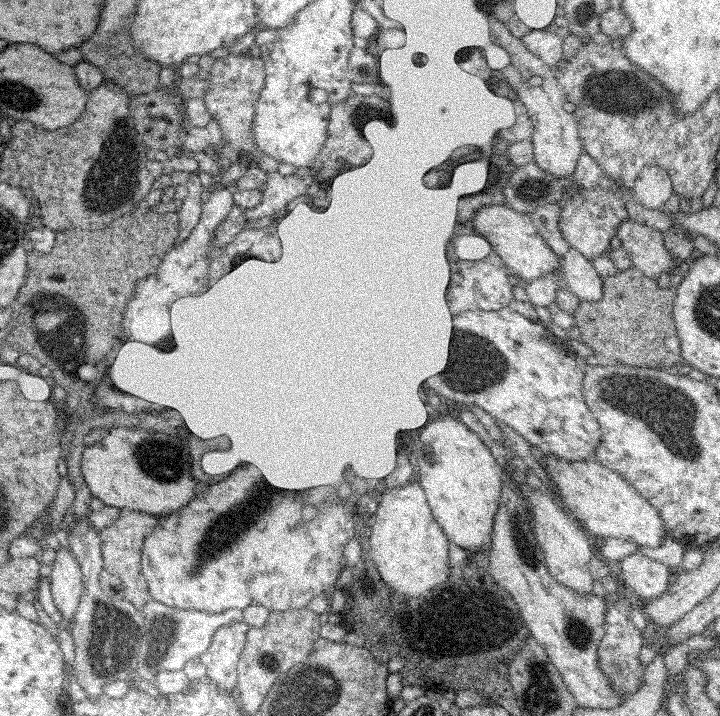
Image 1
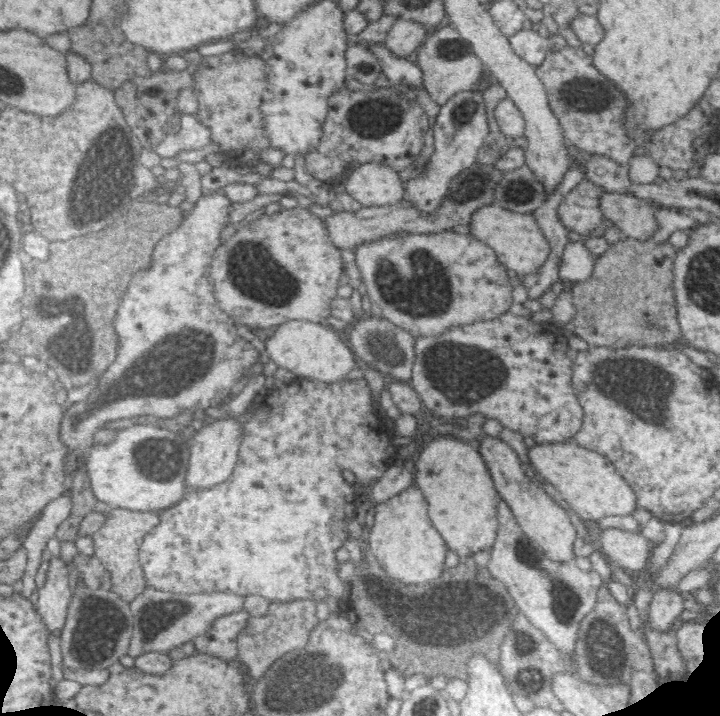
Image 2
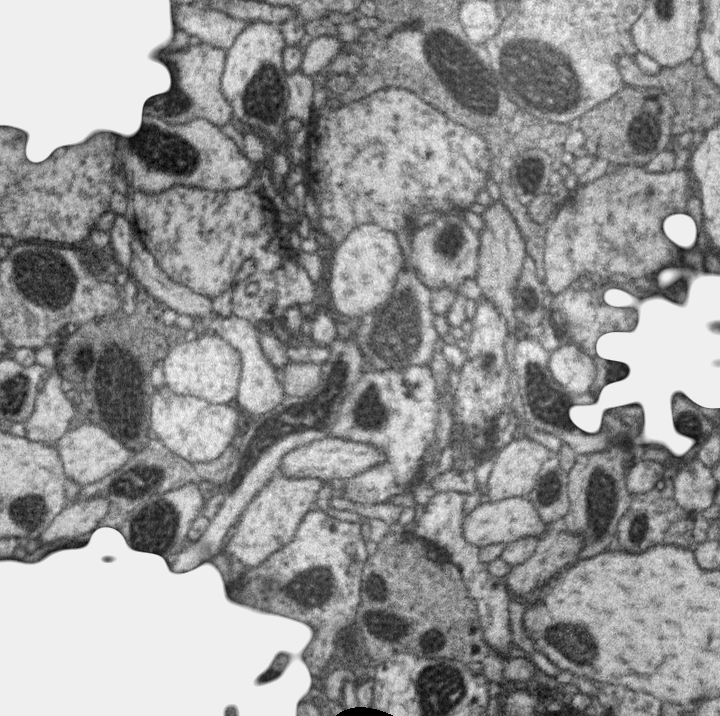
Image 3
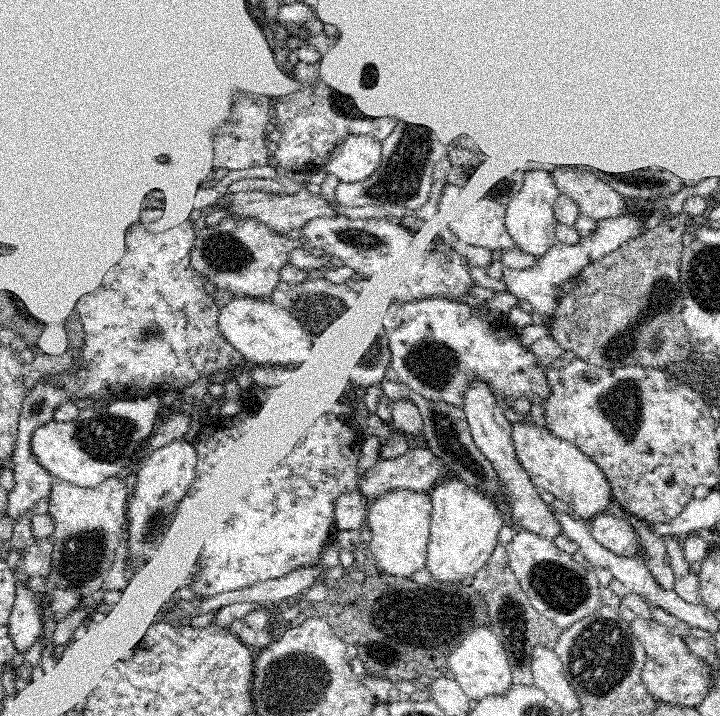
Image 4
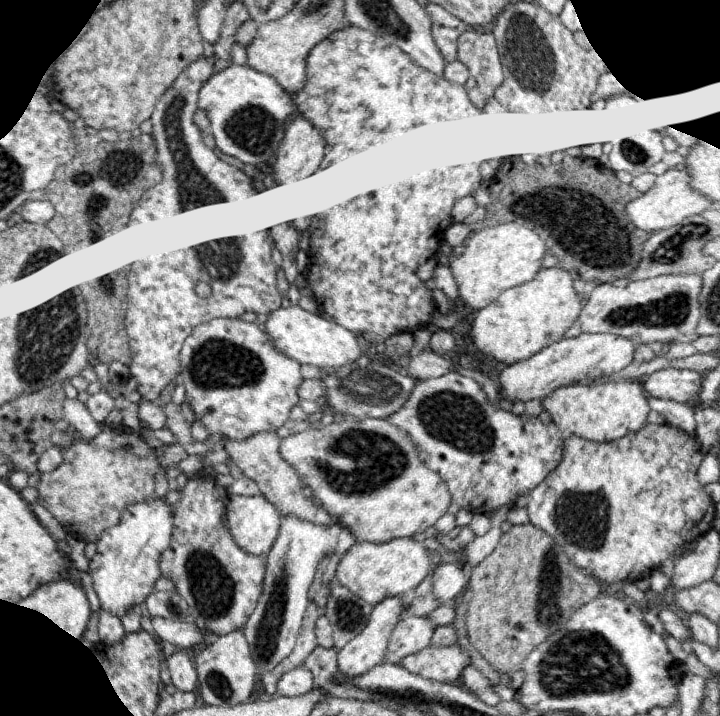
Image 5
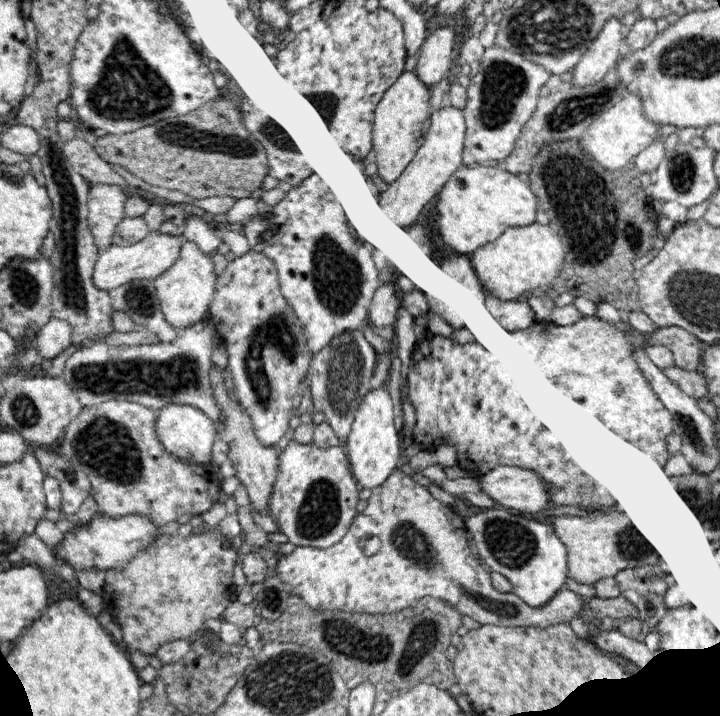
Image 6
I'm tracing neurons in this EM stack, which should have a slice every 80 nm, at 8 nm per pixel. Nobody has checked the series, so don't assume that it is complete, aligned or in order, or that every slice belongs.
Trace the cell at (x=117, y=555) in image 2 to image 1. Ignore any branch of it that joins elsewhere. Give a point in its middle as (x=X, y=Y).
(x=120, y=546)

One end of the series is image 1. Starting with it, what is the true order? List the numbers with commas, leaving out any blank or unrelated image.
1, 2, 5, 6, 4, 3

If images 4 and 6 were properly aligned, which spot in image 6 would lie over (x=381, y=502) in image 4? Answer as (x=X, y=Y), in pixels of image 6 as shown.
(x=494, y=301)

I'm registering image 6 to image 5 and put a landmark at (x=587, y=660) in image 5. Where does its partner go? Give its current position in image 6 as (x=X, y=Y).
(x=140, y=85)

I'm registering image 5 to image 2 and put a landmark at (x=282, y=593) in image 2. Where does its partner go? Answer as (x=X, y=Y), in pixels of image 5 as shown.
(x=464, y=100)

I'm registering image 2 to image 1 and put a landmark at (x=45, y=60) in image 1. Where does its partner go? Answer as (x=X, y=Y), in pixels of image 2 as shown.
(x=37, y=47)

